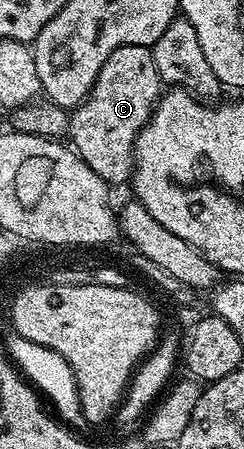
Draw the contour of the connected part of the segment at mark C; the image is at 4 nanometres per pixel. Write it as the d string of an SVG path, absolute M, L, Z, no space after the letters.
M126 45L110 53L106 58L98 73L97 80L94 81L93 89L88 98L82 104L84 111L84 151L82 158L98 177L104 179L105 184L112 183L127 184L132 178L134 166L134 152L136 149L136 139L140 136L140 130L146 126L148 119L152 116L154 104L162 94L162 84L158 69L154 69L154 57L151 50L142 45Z

